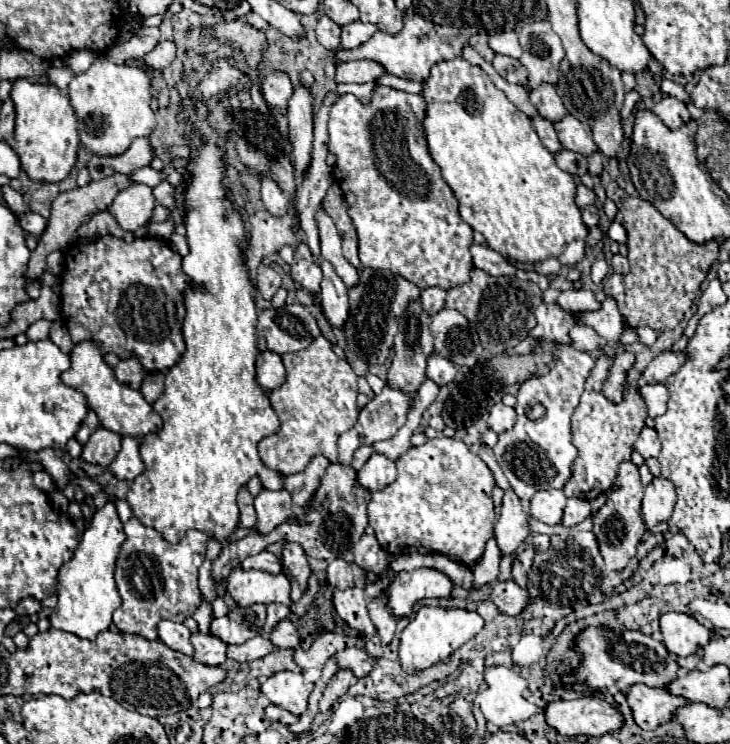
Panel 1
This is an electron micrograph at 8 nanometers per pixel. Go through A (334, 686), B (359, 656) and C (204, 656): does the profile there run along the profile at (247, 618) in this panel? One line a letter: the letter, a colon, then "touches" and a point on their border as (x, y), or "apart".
A: apart
B: apart
C: touches (220, 639)

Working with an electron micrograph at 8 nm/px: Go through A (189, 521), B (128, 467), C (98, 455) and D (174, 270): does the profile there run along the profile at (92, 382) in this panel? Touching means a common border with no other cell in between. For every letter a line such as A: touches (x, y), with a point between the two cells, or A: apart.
A: touches (160, 418)
B: touches (131, 436)
C: touches (111, 430)
D: touches (92, 342)

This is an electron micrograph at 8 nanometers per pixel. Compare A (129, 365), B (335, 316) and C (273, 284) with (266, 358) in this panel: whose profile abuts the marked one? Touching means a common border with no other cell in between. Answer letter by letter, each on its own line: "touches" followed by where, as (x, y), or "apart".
A: apart
B: apart
C: apart

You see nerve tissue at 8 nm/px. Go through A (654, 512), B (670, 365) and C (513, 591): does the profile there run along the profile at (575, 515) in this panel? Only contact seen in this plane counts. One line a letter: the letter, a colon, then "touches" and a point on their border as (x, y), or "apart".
A: apart
B: touches (580, 498)
C: apart

